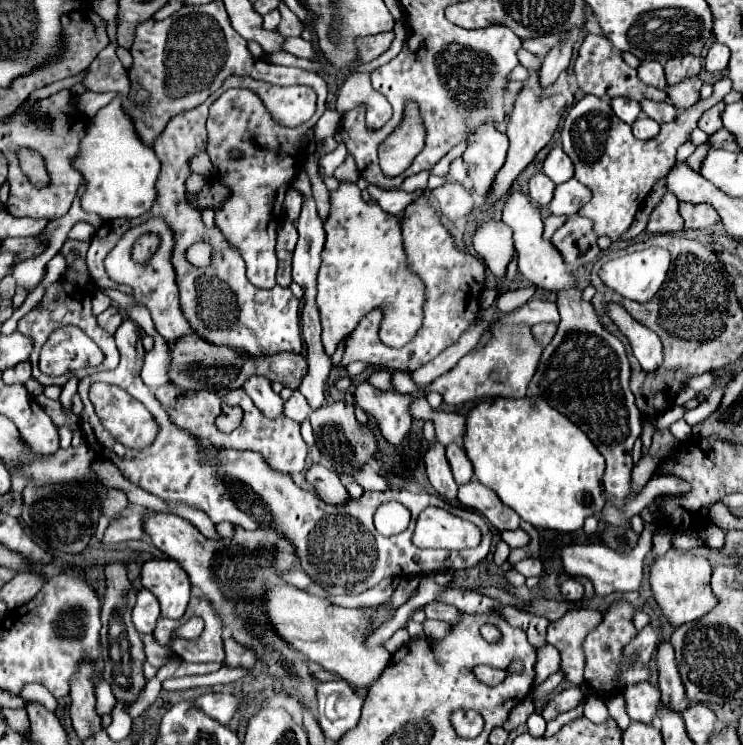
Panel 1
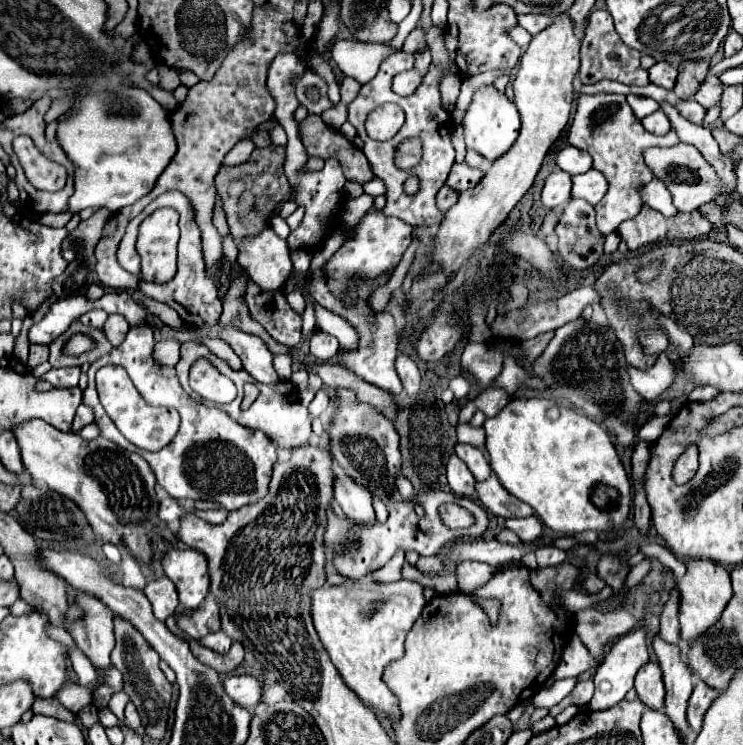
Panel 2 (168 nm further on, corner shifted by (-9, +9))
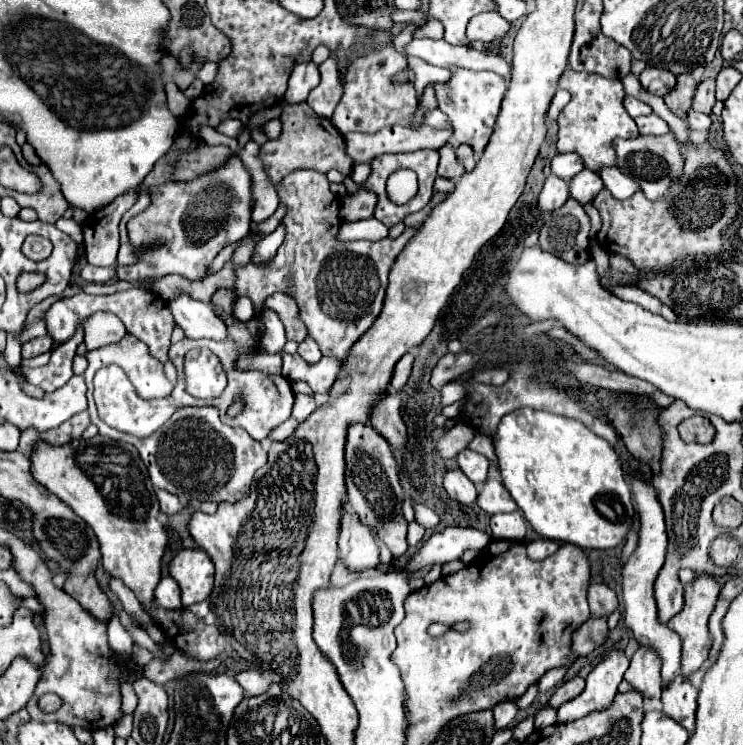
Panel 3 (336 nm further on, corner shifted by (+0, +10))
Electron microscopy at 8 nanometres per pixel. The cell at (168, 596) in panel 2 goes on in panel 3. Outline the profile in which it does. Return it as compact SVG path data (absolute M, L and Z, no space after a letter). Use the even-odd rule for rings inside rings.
M163 576L157 590L155 590L155 600L157 600L157 606L161 606L161 608L179 610L183 606L179 584L171 576Z

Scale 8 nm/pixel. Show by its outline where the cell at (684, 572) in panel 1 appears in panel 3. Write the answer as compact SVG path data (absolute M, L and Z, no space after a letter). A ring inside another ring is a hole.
M705 574L697 576L695 582L685 584L685 606L683 606L683 610L667 622L667 626L673 632L677 632L681 636L681 642L683 642L681 674L685 678L689 678L693 672L697 672L707 662L707 656L709 656L709 650L711 650L711 634L707 630L707 622L709 622L709 616L715 608L719 592L721 592L721 586L715 582L715 578L705 576Z

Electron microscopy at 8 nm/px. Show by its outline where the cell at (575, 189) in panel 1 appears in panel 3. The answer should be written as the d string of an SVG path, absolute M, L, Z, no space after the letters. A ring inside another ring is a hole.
M583 170L581 174L573 176L573 180L569 182L569 190L571 196L581 202L581 204L589 204L595 200L595 196L603 190L603 180L599 178L597 172L593 170Z

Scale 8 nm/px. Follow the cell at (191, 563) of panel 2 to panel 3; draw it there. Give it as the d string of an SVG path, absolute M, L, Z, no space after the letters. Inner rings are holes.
M197 548L177 552L169 564L169 572L181 586L181 600L185 608L211 596L215 566L205 550Z

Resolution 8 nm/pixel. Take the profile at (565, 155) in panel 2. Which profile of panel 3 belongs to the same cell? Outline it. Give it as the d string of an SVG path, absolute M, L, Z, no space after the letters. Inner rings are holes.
M557 154L551 162L551 170L555 176L559 176L561 180L571 180L575 174L579 174L583 170L583 160L581 156L575 154Z

